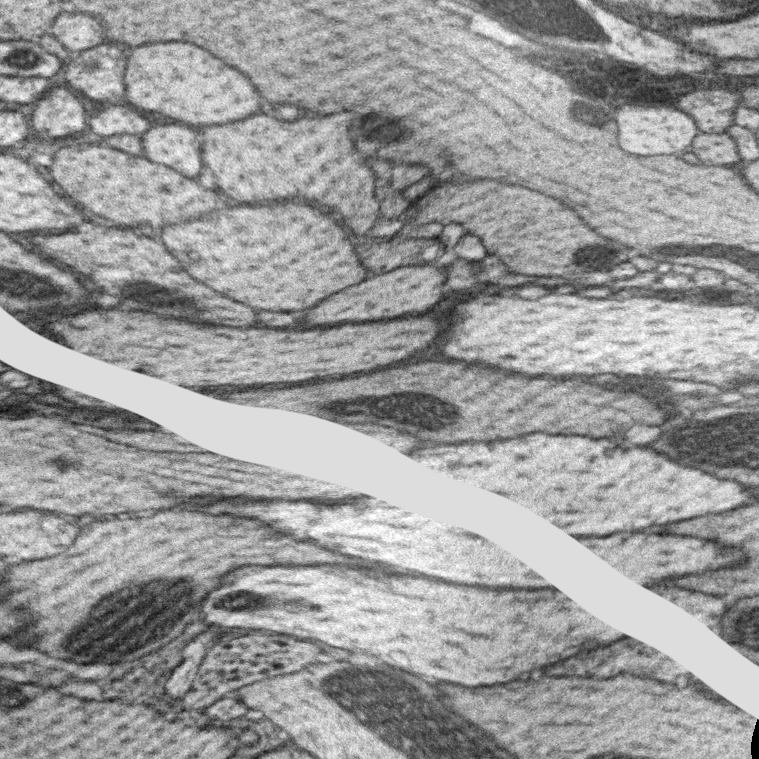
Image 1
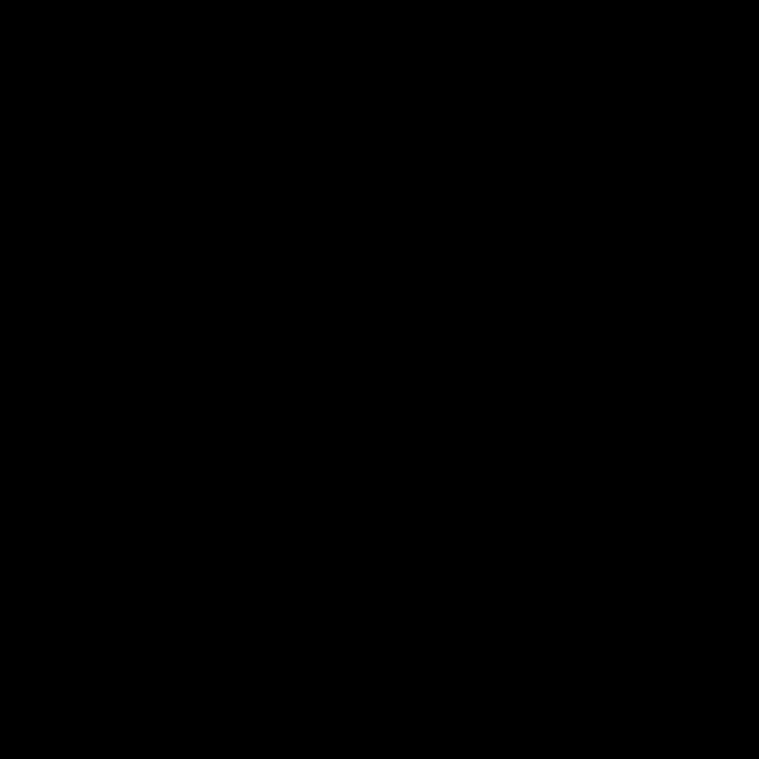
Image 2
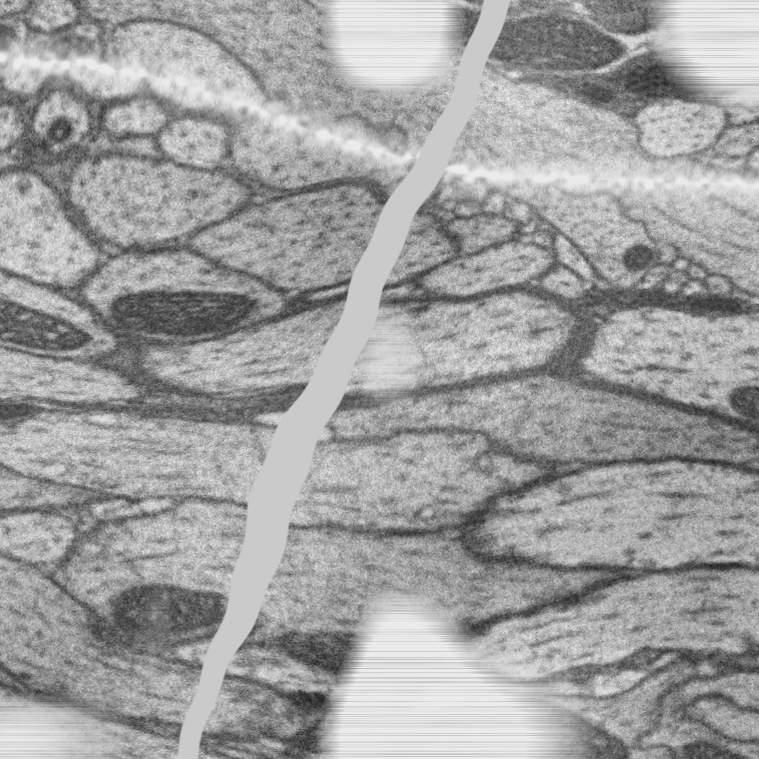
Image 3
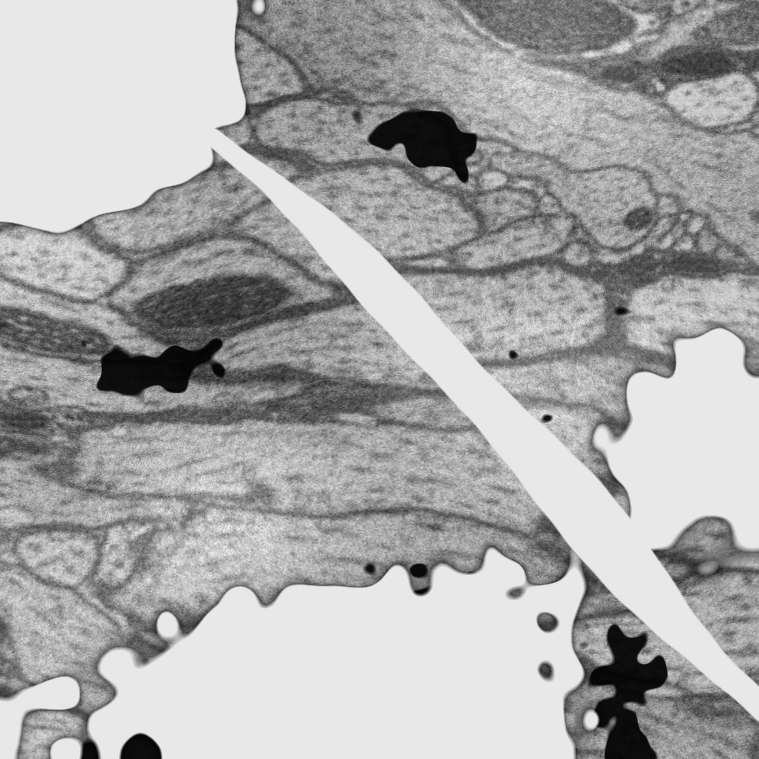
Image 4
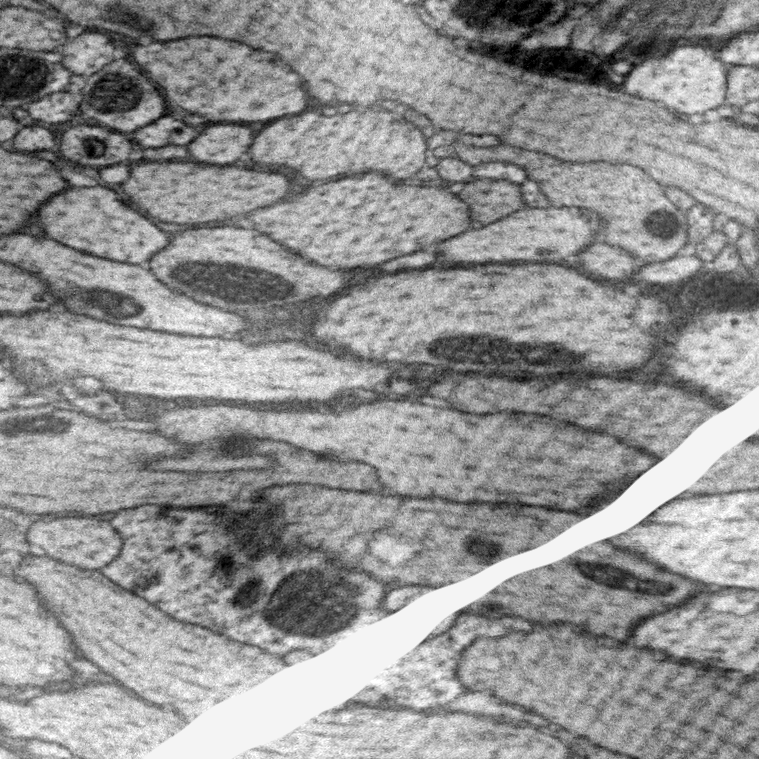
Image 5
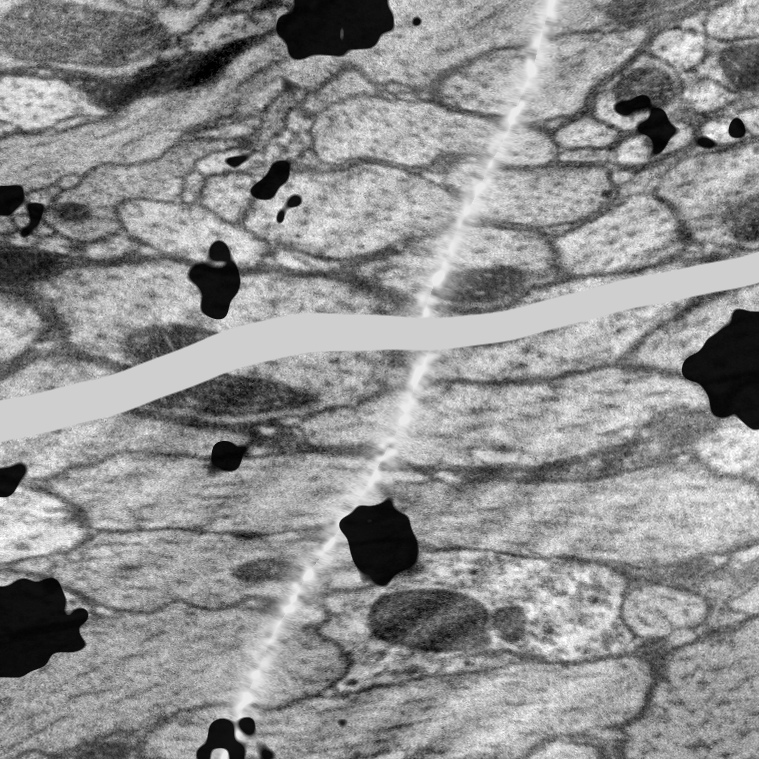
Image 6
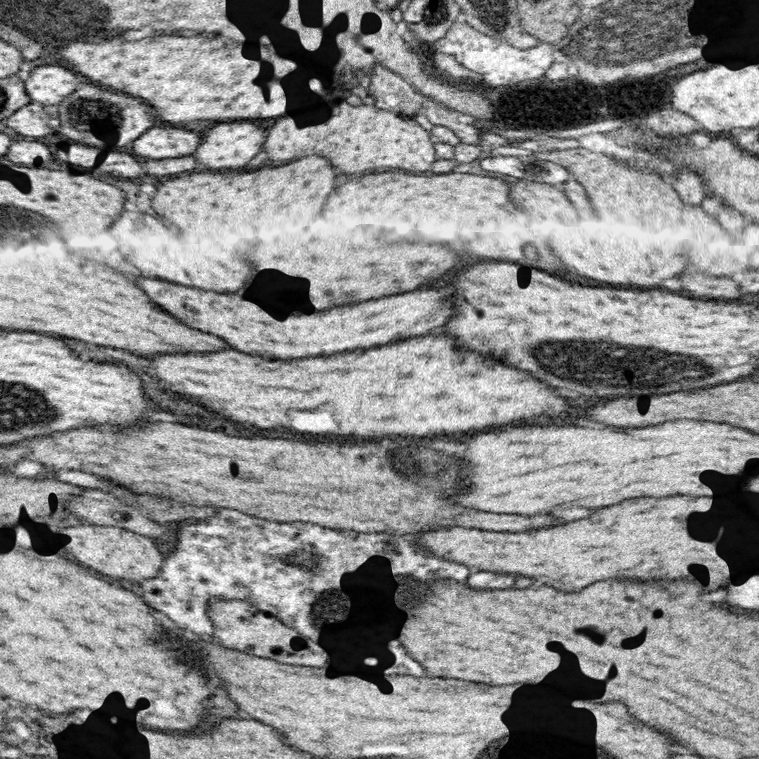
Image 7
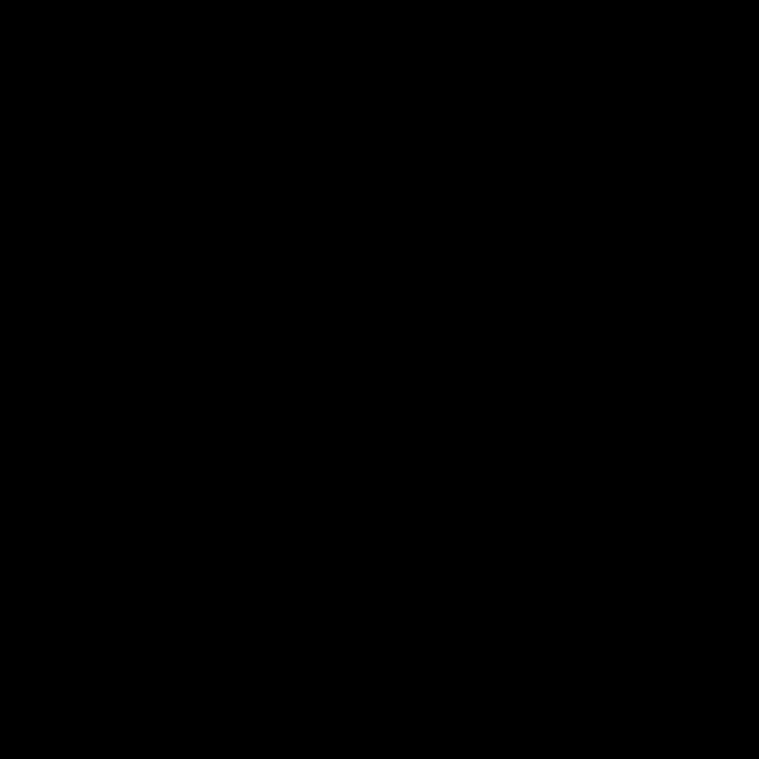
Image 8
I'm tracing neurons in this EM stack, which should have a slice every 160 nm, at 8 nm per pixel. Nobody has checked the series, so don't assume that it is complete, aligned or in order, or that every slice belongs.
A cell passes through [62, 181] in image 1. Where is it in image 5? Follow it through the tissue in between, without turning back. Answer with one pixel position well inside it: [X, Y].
[185, 193]

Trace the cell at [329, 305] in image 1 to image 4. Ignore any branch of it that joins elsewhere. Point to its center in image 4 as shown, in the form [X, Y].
[538, 236]

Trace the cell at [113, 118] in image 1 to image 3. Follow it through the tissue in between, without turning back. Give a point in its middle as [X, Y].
[137, 118]

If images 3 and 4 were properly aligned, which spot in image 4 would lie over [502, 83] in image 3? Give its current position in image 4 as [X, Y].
[529, 66]

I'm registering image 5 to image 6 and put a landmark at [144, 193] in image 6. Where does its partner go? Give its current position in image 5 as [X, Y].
[605, 194]

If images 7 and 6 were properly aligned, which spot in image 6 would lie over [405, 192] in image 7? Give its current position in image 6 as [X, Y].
[340, 184]

